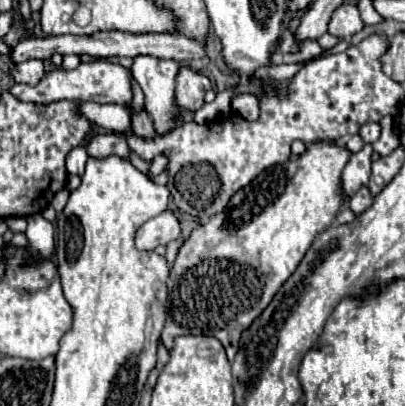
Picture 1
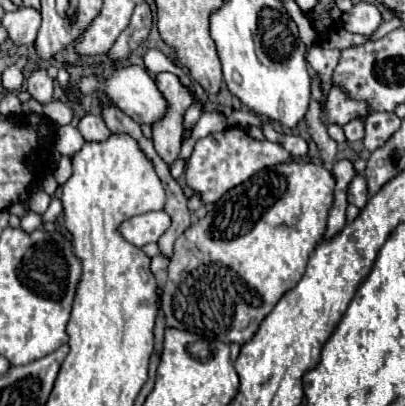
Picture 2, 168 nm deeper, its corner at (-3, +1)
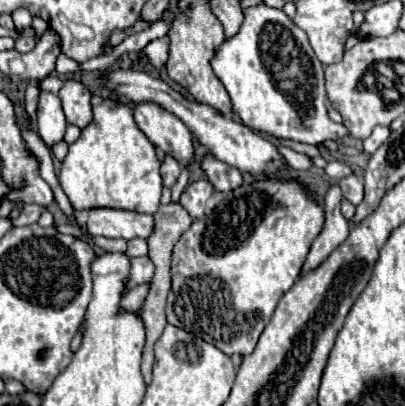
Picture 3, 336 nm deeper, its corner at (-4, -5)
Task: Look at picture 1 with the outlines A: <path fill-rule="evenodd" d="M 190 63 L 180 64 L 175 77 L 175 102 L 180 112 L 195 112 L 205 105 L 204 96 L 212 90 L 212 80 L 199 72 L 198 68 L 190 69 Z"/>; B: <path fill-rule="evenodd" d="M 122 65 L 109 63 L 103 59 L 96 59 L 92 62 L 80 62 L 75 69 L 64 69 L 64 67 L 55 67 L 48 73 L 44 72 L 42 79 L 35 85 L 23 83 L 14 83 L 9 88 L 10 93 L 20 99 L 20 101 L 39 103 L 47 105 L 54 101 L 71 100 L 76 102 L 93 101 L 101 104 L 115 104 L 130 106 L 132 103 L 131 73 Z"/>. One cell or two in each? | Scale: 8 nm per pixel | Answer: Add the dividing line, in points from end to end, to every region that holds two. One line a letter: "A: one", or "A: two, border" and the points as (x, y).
A: one
B: one

